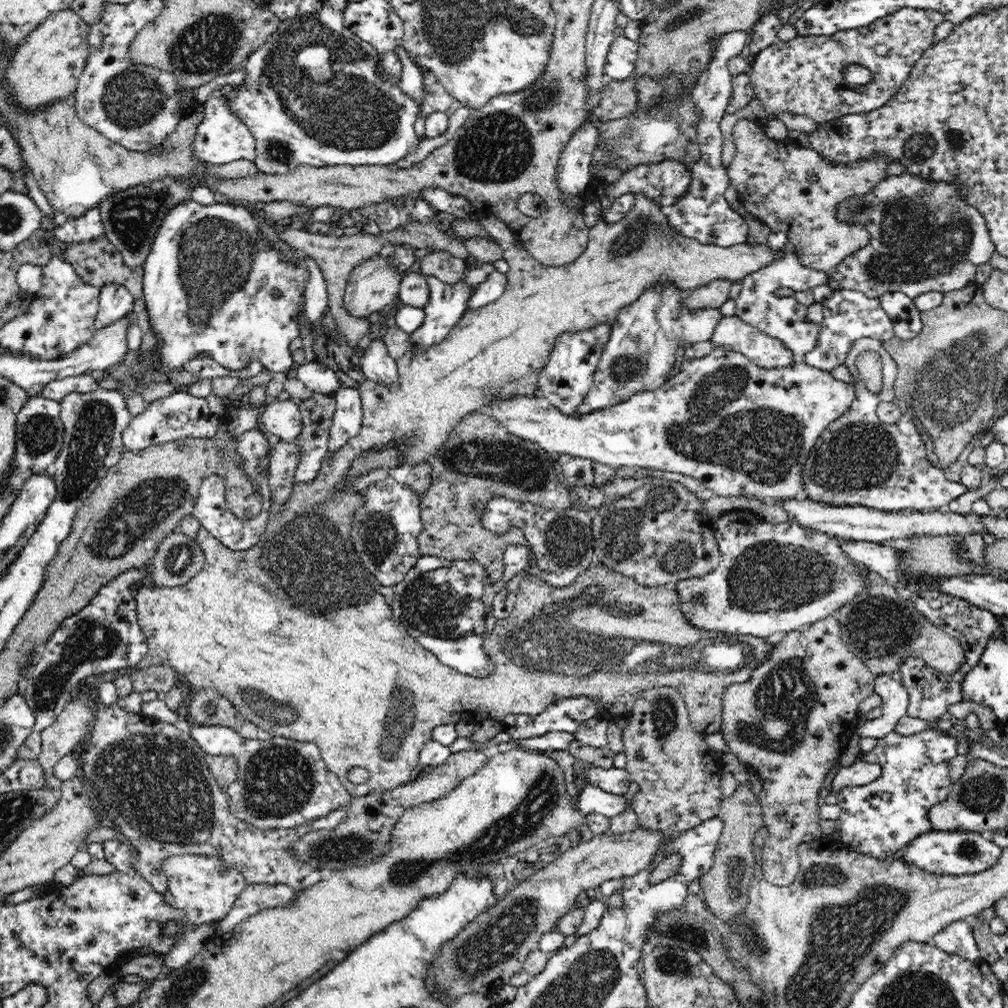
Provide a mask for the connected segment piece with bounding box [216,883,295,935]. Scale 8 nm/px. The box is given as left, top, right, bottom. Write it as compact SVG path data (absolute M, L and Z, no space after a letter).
M247 883L228 915L217 922L216 934L221 935L231 931L237 924L265 911L266 908L284 908L288 904L294 904L294 897L295 890L286 884Z

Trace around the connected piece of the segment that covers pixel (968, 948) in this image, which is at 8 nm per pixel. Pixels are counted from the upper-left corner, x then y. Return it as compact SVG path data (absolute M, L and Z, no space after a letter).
M967 920L957 921L933 936L932 944L947 953L955 953L966 960L979 960L978 946L972 925Z

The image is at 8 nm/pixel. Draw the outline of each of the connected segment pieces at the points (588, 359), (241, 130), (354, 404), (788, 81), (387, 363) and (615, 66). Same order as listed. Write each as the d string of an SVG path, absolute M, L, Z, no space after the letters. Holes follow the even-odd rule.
M600 324L592 329L562 334L555 341L547 364L536 378L537 393L546 397L560 412L574 415L592 386L598 362L601 360L602 352L606 350L605 346L612 331L613 326Z
M210 96L203 104L203 111L203 121L198 125L191 146L193 156L210 164L228 164L240 158L253 162L256 156L254 135L246 124L242 123L238 116L226 107L226 103L222 103L222 99L218 99L218 96Z
M338 389L335 391L335 401L328 455L342 448L350 438L357 436L363 422L363 408L358 389Z
M904 7L900 11L894 12L894 14L879 18L870 24L867 24L865 27L853 28L852 30L843 30L835 32L830 36L826 35L810 35L810 36L800 36L785 42L778 40L776 43L771 44L768 48L761 50L757 55L753 56L752 63L749 67L747 75L749 76L750 82L753 86L753 92L756 100L762 103L762 108L766 111L766 114L770 115L770 118L776 119L778 115L781 115L783 112L790 115L804 115L810 117L812 120L816 121L818 124L822 124L828 121L833 121L839 119L844 115L851 114L864 114L874 109L880 108L883 104L886 104L892 97L898 93L899 89L902 89L902 85L905 80L909 77L911 68L916 64L917 60L922 56L922 53L935 42L934 40L934 30L940 22L946 21L946 17L938 11L928 11L926 9L915 9ZM849 64L859 64L864 68L867 68L872 72L872 80L868 84L852 84L846 82L844 79L843 70Z
M381 337L369 338L362 349L360 368L368 380L392 387L399 383L397 360L389 356Z
M625 36L614 38L605 62L604 72L609 80L626 80L634 72L639 43Z

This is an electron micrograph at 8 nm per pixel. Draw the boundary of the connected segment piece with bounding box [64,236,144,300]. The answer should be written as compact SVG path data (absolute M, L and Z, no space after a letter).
M104 236L98 239L92 239L85 243L70 243L65 246L65 260L73 265L74 270L88 284L97 285L98 289L108 283L116 283L124 286L135 300L144 299L144 288L142 284L143 266L128 268L123 261L121 252L118 252L113 244Z

